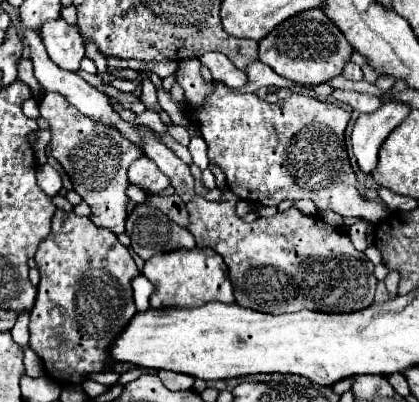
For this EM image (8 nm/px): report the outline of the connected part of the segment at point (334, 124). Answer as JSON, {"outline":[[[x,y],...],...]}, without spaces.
{"outline":[[[198,58],[180,60],[178,65],[176,81],[186,93],[190,119],[196,123],[208,145],[210,163],[224,171],[228,187],[234,195],[240,199],[258,199],[262,205],[278,205],[284,199],[312,199],[320,211],[330,209],[342,217],[362,217],[372,223],[378,223],[390,215],[382,203],[368,203],[356,189],[356,175],[350,167],[344,145],[344,131],[350,121],[348,111],[302,93],[292,93],[284,101],[268,103],[256,93],[238,93],[220,81],[204,81]]]}

